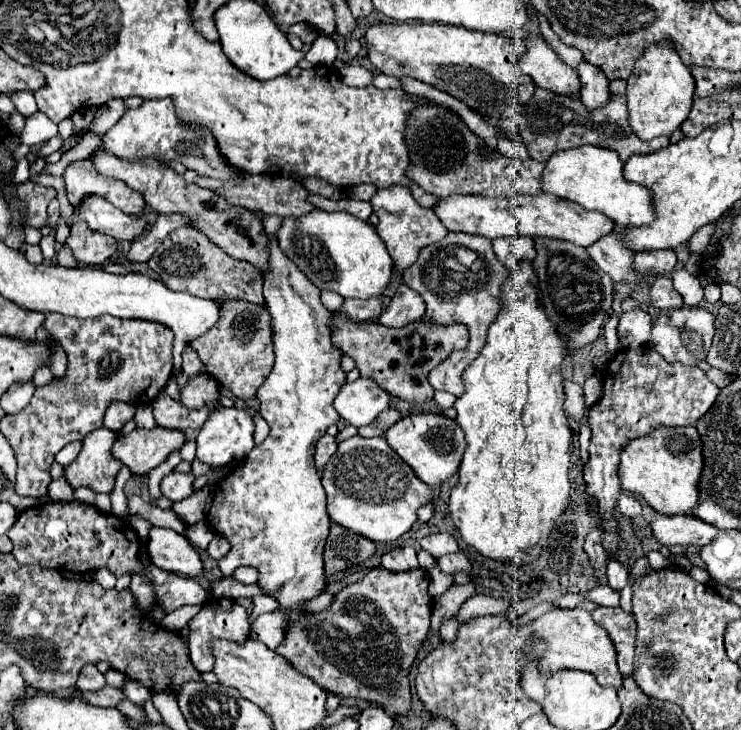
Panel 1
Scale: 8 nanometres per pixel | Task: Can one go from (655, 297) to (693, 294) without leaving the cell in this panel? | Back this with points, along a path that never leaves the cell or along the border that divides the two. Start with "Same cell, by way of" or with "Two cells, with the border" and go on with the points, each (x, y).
Two cells, with the border (670, 276), (673, 280), (674, 288), (682, 295), (682, 298), (684, 298), (685, 305)

